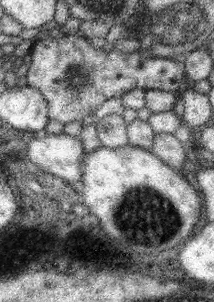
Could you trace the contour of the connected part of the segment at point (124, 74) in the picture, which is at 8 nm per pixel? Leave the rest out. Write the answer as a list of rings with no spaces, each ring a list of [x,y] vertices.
[[[63,35],[61,38],[39,38],[29,51],[31,61],[25,83],[38,89],[45,98],[48,119],[65,125],[81,121],[92,114],[104,101],[120,98],[131,89],[160,89],[175,92],[181,85],[184,65],[167,58],[139,57],[139,52],[118,52],[109,46],[95,48],[83,36]]]

